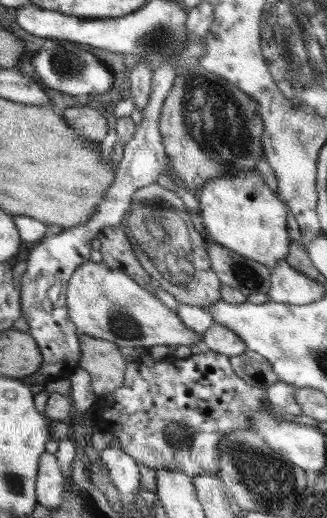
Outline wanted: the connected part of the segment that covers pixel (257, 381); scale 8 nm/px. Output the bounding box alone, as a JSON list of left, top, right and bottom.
[230,349,278,391]

